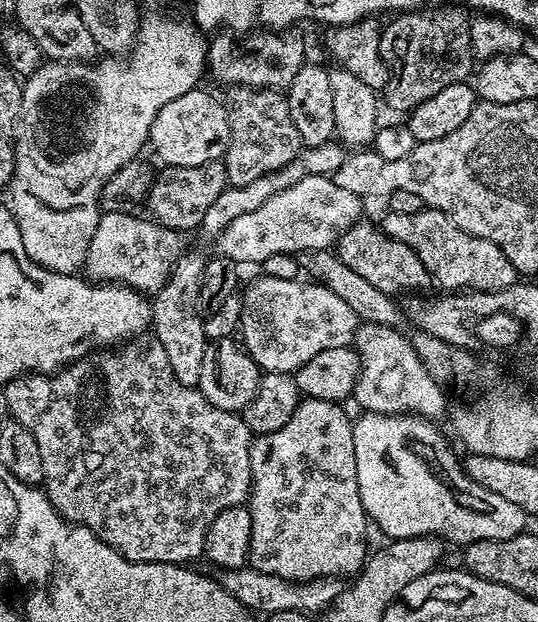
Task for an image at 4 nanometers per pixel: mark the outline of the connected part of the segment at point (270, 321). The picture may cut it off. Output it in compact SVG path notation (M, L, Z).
M264 274L258 277L258 280L253 280L246 286L245 292L243 288L239 336L246 352L262 371L291 374L323 350L344 348L354 343L354 336L359 325L357 315L351 310L351 306L347 306L347 302L335 298L331 290L327 290L316 282L301 284L300 279L284 280Z

